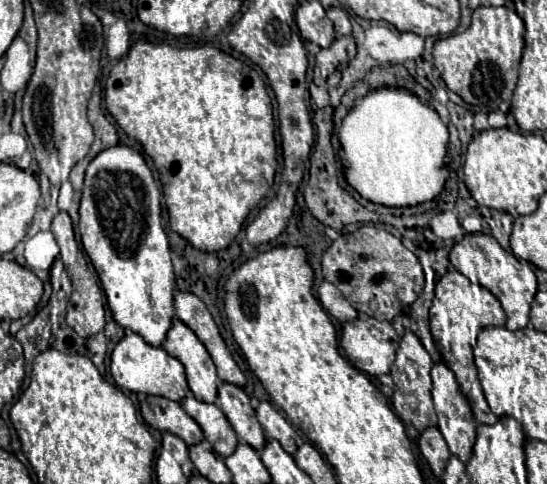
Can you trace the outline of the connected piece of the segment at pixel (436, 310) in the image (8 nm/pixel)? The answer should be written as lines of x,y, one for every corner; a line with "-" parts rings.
448,271
438,283
436,283
436,297
432,301
429,312
429,325
434,335
434,343
438,345
444,363
454,371
456,381
470,401
470,407
474,411
474,417
478,423
492,425
498,421
498,417
490,411
480,381
478,381
478,371
474,365
474,355
470,337
478,335
484,327
490,325
504,325
506,323
506,313
500,305
500,301
482,285
470,283
462,273
458,271

